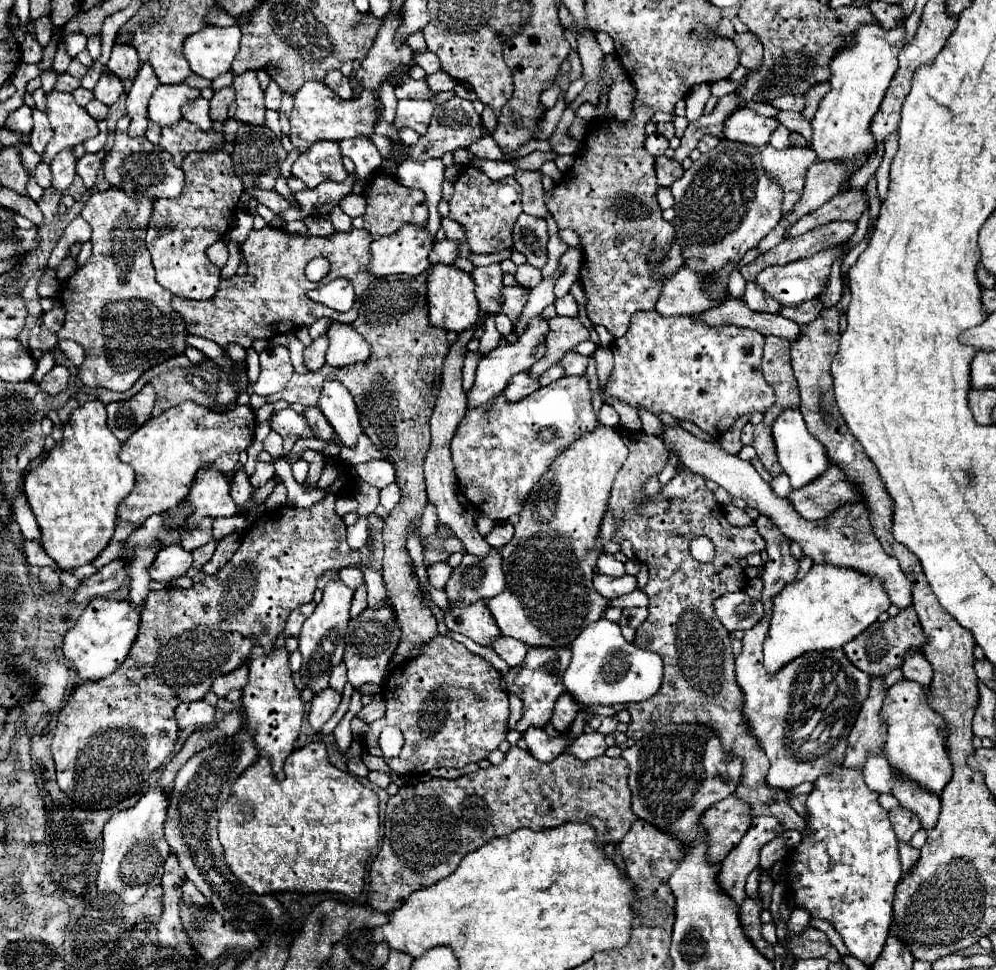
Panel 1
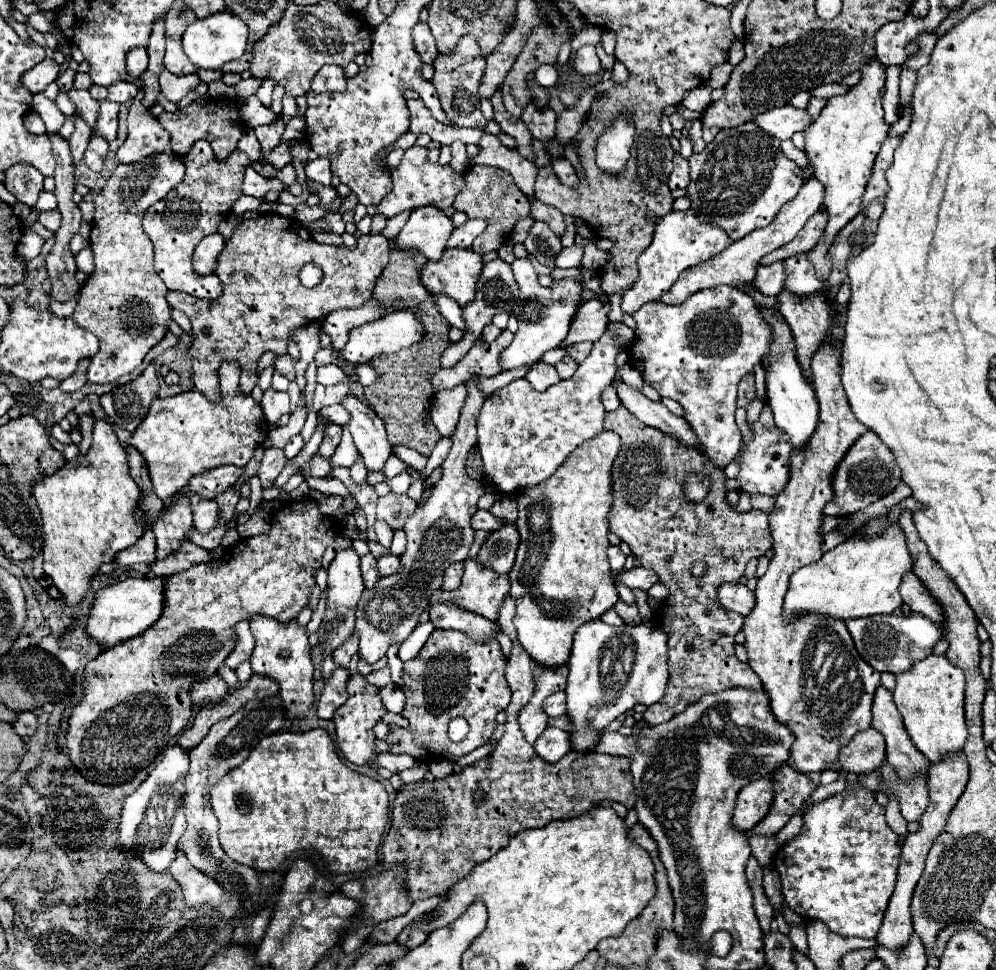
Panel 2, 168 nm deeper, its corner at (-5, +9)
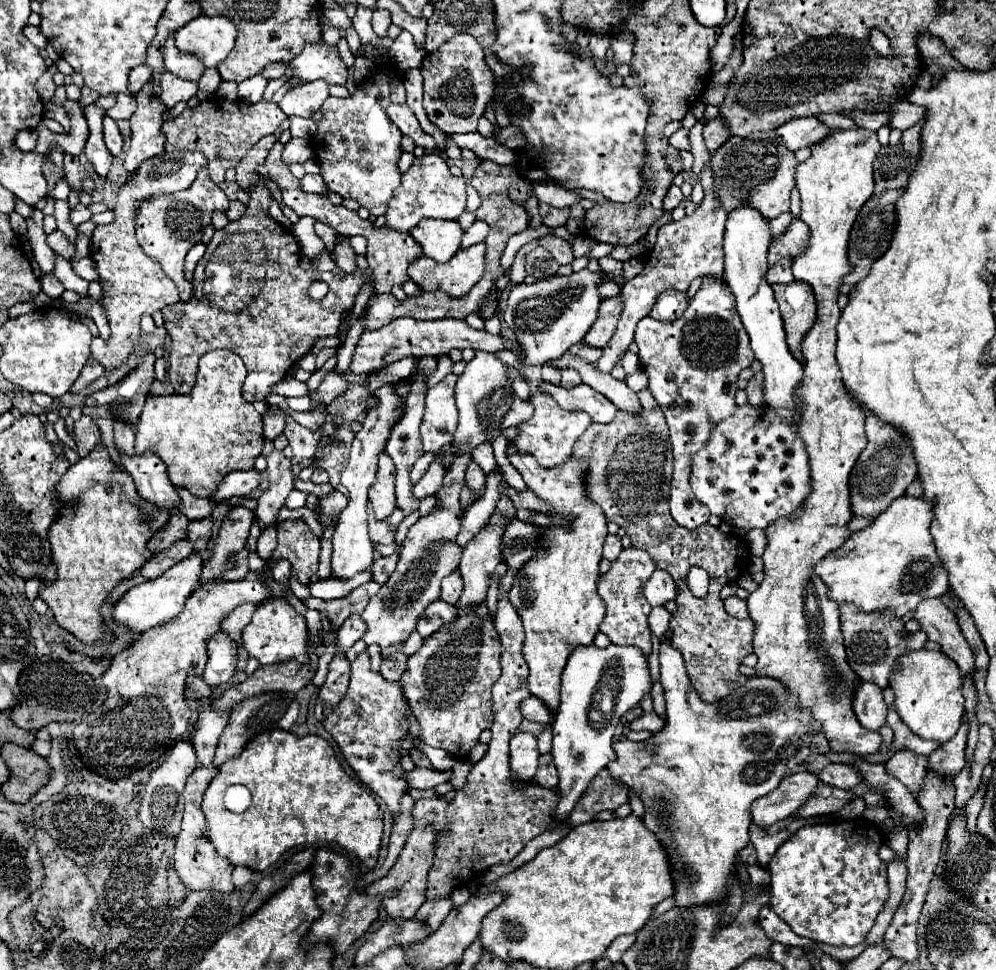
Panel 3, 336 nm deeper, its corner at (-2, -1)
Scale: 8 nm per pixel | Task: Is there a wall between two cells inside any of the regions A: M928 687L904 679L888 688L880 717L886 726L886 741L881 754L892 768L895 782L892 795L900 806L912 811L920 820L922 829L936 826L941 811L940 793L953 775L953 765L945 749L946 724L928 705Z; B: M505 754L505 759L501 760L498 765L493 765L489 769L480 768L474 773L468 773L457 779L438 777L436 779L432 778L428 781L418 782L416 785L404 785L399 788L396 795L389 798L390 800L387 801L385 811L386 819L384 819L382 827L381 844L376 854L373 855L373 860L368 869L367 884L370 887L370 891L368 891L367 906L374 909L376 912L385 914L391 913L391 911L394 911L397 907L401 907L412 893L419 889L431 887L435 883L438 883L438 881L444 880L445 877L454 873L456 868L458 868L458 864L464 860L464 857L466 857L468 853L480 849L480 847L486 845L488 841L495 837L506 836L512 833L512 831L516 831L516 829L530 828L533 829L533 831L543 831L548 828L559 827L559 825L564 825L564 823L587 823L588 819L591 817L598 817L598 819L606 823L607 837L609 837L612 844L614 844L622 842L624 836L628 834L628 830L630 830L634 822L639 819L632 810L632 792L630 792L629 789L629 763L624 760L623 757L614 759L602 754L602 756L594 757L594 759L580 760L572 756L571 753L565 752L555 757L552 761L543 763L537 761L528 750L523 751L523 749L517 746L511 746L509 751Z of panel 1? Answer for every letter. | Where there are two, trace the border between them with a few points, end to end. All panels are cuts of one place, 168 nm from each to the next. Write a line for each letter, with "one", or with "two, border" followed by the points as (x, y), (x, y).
A: two, border (896, 777), (907, 779), (938, 796)
B: one

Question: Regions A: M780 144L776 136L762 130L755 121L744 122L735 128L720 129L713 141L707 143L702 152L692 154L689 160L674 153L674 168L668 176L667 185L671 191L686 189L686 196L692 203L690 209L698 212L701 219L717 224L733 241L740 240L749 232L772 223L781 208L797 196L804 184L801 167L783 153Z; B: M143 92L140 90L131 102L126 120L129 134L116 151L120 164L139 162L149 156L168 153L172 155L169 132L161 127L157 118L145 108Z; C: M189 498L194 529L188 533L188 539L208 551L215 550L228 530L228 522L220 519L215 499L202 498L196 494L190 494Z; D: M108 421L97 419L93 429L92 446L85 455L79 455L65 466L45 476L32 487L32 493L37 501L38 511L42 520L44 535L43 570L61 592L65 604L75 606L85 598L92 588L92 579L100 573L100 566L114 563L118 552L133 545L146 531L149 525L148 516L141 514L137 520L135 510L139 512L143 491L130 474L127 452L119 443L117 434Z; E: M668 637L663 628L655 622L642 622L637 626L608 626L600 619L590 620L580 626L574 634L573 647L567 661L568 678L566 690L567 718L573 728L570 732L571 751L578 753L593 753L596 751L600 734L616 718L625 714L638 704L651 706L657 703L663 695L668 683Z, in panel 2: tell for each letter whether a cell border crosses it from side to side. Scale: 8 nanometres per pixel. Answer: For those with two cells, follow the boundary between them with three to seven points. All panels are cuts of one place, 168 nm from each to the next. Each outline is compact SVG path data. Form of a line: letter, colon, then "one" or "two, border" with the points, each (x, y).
A: two, border (688, 160), (689, 182), (686, 188)
B: one
C: two, border (220, 519), (216, 526), (208, 531), (199, 532), (194, 529)
D: one
E: one

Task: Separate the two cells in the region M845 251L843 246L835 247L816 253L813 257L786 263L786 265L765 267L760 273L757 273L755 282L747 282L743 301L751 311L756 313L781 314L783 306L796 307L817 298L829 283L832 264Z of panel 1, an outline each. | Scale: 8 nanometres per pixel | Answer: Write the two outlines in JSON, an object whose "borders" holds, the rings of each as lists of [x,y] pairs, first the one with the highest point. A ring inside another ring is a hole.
{"borders":[[[[843,246],[835,247],[816,253],[813,257],[786,263],[786,265],[765,267],[760,273],[757,273],[755,283],[759,285],[764,294],[768,294],[768,297],[772,297],[780,305],[796,307],[821,295],[829,283],[828,278],[831,274],[832,264],[845,251],[846,249]]],[[[747,282],[743,294],[743,301],[746,302],[748,308],[756,313],[781,314],[783,305],[780,305],[768,294],[764,294],[761,288],[755,282]]]]}

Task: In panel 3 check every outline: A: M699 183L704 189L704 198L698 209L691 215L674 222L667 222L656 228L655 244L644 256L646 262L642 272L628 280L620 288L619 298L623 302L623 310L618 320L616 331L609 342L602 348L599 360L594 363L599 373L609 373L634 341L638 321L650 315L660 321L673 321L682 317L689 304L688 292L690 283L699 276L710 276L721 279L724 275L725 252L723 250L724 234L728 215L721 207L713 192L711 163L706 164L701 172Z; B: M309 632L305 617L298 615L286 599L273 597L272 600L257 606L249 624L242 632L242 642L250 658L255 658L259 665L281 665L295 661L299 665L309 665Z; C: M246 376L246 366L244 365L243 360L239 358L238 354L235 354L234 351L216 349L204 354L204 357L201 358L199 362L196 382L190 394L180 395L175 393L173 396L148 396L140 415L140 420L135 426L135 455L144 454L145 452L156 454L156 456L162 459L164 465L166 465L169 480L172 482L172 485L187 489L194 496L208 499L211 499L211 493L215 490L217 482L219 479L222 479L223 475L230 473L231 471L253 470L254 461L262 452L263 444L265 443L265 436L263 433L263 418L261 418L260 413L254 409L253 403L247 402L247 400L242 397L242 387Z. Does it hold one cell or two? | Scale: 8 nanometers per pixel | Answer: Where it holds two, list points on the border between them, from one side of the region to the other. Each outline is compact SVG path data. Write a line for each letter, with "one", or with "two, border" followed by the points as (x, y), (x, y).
A: two, border (685, 291), (672, 288), (666, 289), (657, 298), (649, 314)
B: one
C: one

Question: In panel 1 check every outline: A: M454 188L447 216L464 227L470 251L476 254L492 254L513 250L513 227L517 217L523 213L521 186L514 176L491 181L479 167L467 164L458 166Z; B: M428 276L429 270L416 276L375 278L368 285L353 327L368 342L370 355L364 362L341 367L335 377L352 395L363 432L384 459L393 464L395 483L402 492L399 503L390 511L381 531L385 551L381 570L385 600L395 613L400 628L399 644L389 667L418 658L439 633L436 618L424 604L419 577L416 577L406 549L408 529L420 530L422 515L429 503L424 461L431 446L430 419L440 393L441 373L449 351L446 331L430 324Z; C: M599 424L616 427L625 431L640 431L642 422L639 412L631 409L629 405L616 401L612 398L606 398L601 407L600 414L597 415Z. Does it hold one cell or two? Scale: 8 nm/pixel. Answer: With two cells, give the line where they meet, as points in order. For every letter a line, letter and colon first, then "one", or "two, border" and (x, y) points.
A: one
B: one
C: two, border (604, 403), (609, 403), (619, 415), (619, 427)

